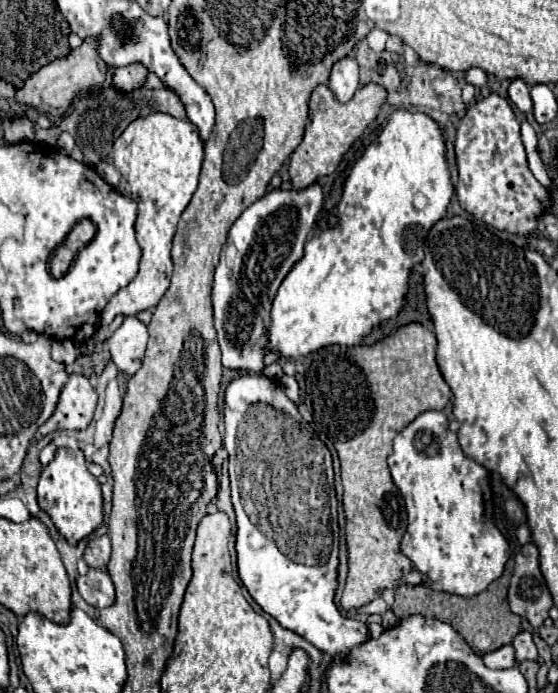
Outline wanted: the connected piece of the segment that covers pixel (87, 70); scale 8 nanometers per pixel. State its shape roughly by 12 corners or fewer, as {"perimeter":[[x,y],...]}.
{"perimeter":[[87,39],[67,59],[41,67],[15,99],[61,117],[109,67]]}

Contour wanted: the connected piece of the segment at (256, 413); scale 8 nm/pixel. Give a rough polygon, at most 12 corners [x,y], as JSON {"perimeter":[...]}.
{"perimeter":[[267,375],[225,395],[239,577],[319,651],[333,603],[331,453]]}

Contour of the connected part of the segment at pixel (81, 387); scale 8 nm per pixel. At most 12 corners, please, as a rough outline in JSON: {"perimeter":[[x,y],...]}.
{"perimeter":[[69,375],[55,413],[39,427],[43,437],[57,429],[87,429],[97,393],[89,379]]}

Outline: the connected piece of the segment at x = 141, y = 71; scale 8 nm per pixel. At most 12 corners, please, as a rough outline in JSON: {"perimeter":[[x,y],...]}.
{"perimeter":[[139,63],[119,67],[113,85],[133,91],[145,81],[147,69]]}

